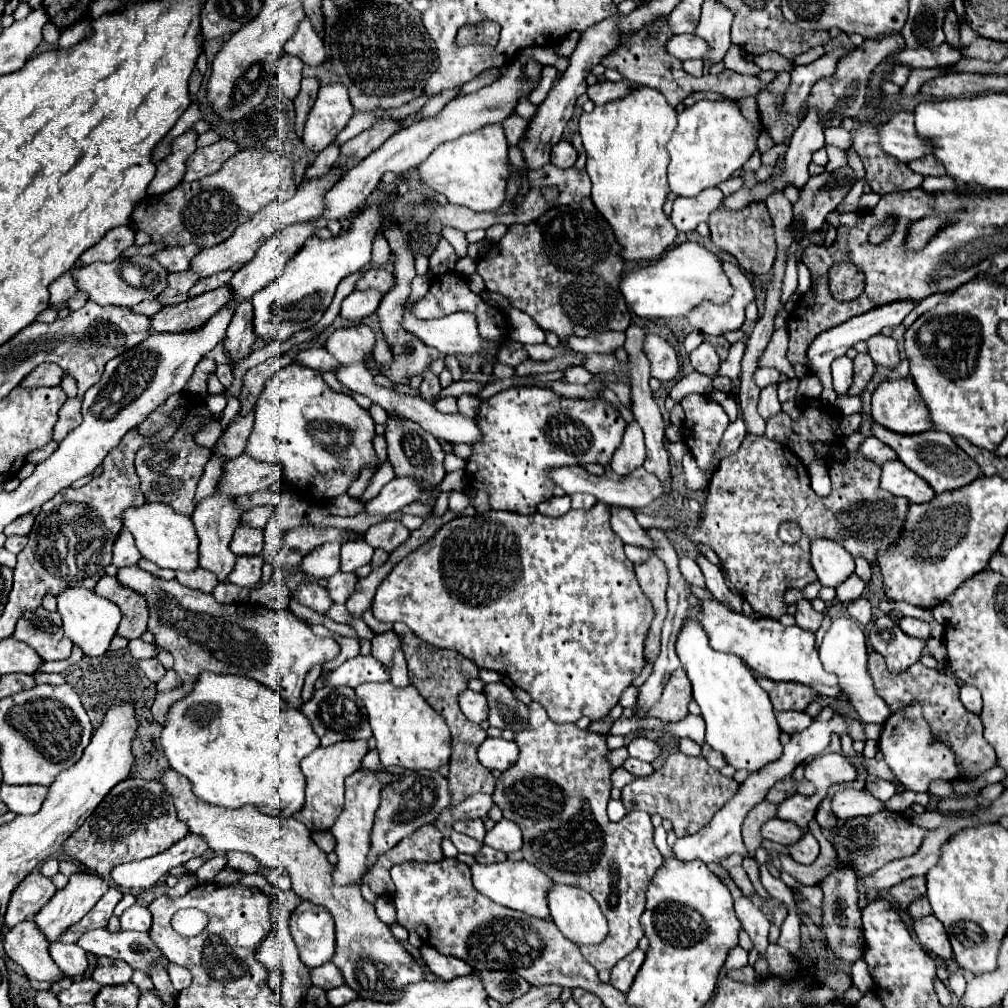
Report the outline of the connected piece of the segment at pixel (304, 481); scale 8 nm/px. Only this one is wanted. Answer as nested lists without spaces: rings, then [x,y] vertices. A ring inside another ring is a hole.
[[[291,363],[265,383],[255,403],[255,427],[245,453],[257,461],[273,463],[277,459],[275,463],[283,465],[285,479],[297,489],[309,487],[313,493],[303,493],[303,497],[323,505],[347,493],[363,467],[379,465],[373,437],[375,423],[367,409],[359,407],[351,395],[329,389],[319,371]]]

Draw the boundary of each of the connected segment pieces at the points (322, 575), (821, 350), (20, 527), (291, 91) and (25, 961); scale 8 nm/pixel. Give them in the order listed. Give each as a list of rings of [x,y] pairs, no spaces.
[[[329,543],[329,545],[321,545],[317,547],[313,553],[309,553],[303,563],[301,563],[301,571],[305,575],[311,575],[315,579],[327,579],[333,573],[339,571],[339,547],[337,543]]]
[[[895,301],[893,305],[877,307],[877,309],[869,311],[869,313],[865,313],[865,315],[857,315],[857,317],[853,317],[853,319],[849,319],[849,321],[845,321],[845,323],[833,327],[833,329],[821,333],[821,335],[813,341],[813,345],[809,347],[807,357],[809,357],[809,363],[811,363],[811,373],[817,375],[817,377],[823,381],[823,401],[825,401],[825,403],[833,405],[835,399],[837,399],[837,397],[835,397],[835,391],[833,391],[833,385],[831,385],[831,369],[829,369],[831,363],[833,363],[833,359],[845,355],[845,351],[847,351],[849,347],[853,347],[855,343],[867,341],[869,337],[879,335],[879,333],[883,331],[883,327],[897,327],[897,325],[901,325],[901,321],[909,315],[909,311],[911,311],[913,307],[915,307],[913,301]]]
[[[27,513],[23,517],[17,517],[11,525],[7,525],[3,533],[5,535],[27,535],[31,531],[33,523],[35,523],[35,515],[33,513]]]
[[[287,53],[279,57],[277,89],[289,99],[295,99],[301,89],[301,69],[303,69],[303,61],[299,57],[293,57]]]
[[[23,921],[9,929],[3,939],[3,947],[5,953],[23,967],[29,979],[55,983],[65,977],[49,955],[49,941],[37,933],[37,925],[33,925],[33,921]]]

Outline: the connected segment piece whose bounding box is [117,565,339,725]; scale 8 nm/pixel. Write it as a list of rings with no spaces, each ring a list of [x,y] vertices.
[[[137,565],[119,569],[117,579],[125,587],[145,595],[149,605],[149,631],[155,635],[155,643],[173,655],[173,669],[183,681],[179,689],[157,695],[151,713],[159,725],[165,725],[171,705],[181,701],[185,693],[193,691],[197,677],[203,671],[251,677],[275,689],[287,701],[287,705],[301,709],[301,687],[307,671],[313,667],[313,663],[327,663],[339,655],[339,645],[333,639],[313,635],[311,627],[305,621],[299,621],[289,609],[277,611],[257,607],[255,611],[249,603],[223,605],[217,603],[209,593],[189,589],[177,579],[165,581],[153,577]]]

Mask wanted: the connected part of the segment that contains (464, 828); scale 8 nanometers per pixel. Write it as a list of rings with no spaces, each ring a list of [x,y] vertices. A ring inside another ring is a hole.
[[[455,821],[453,825],[459,825],[459,833],[465,833],[477,841],[483,841],[485,837],[485,827],[483,827],[483,821]]]

